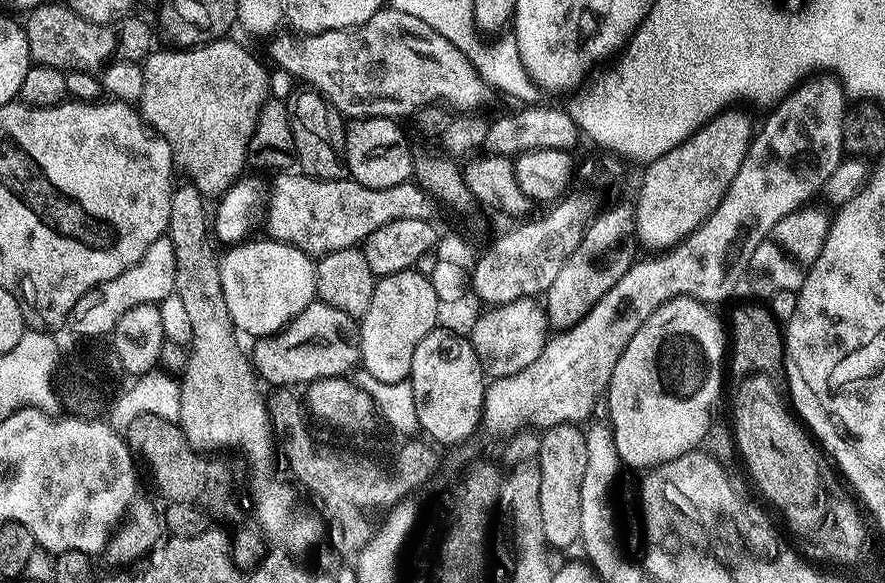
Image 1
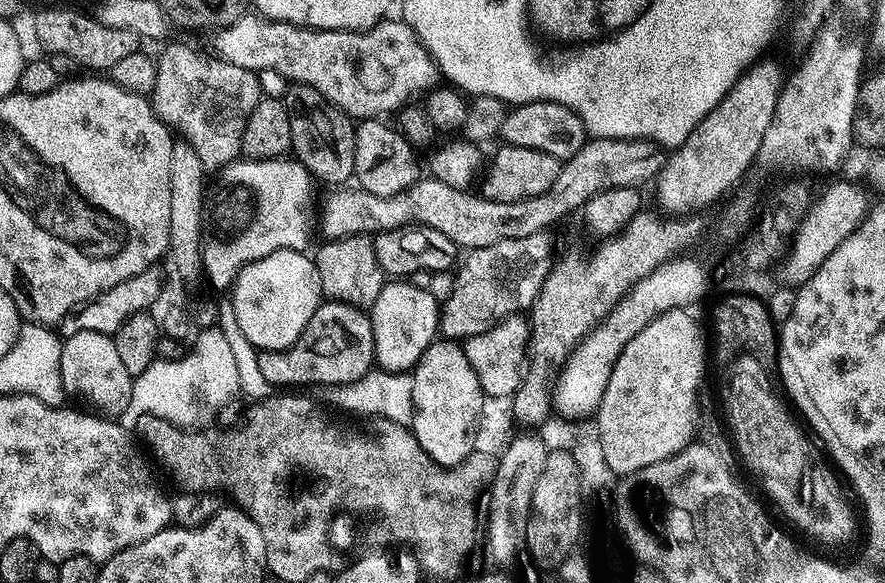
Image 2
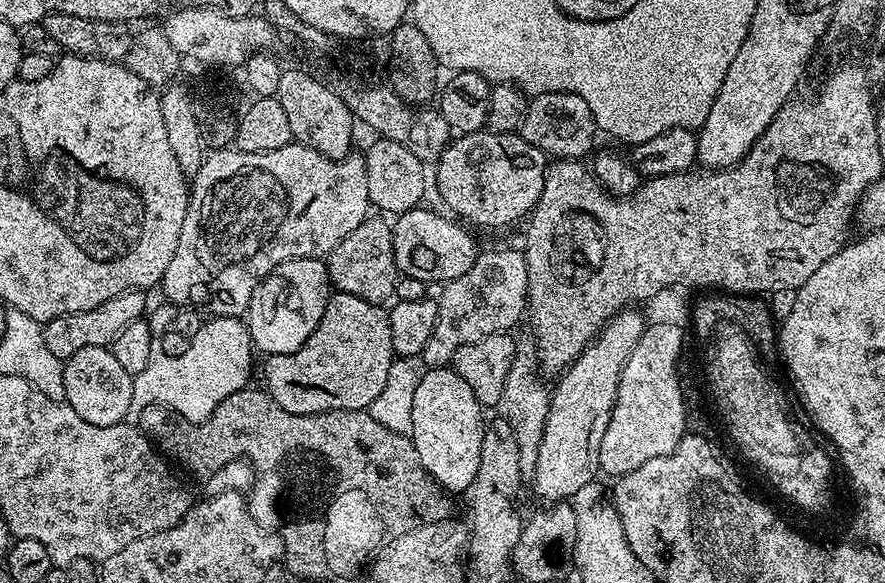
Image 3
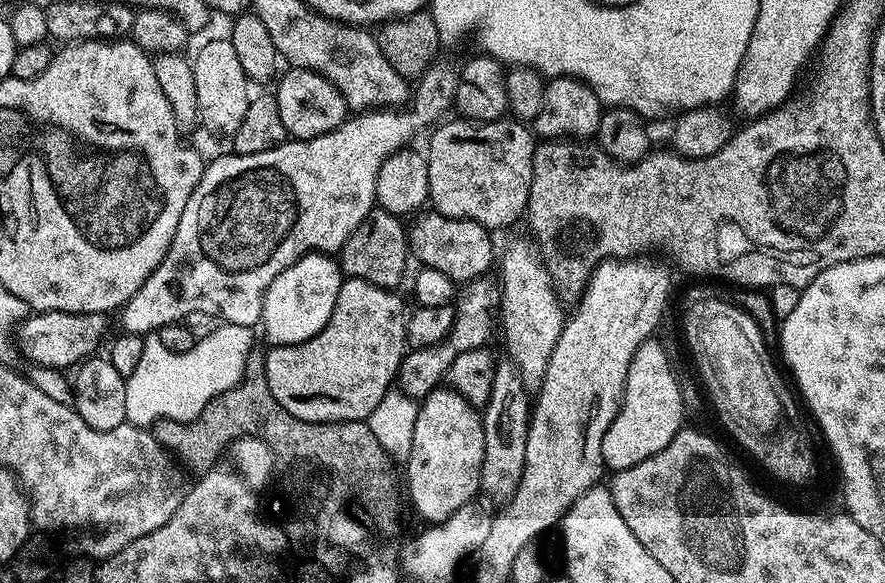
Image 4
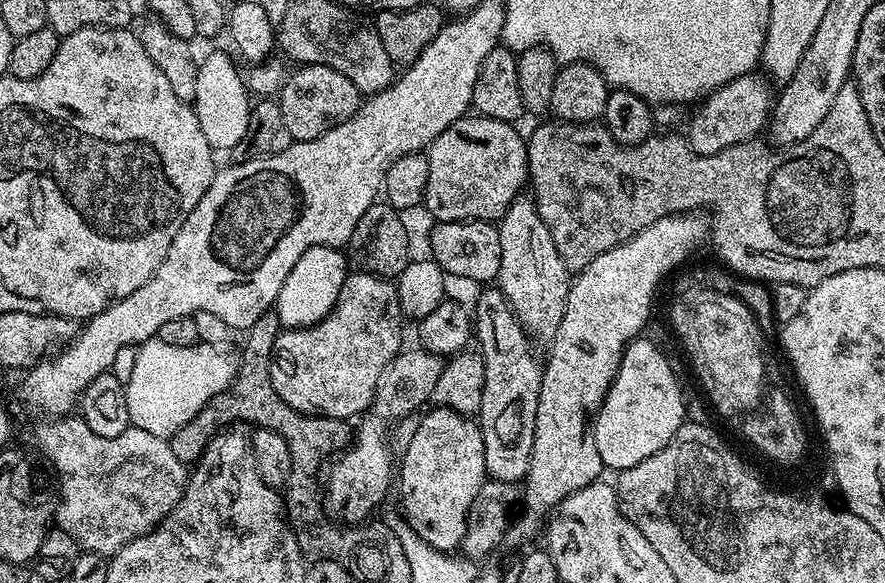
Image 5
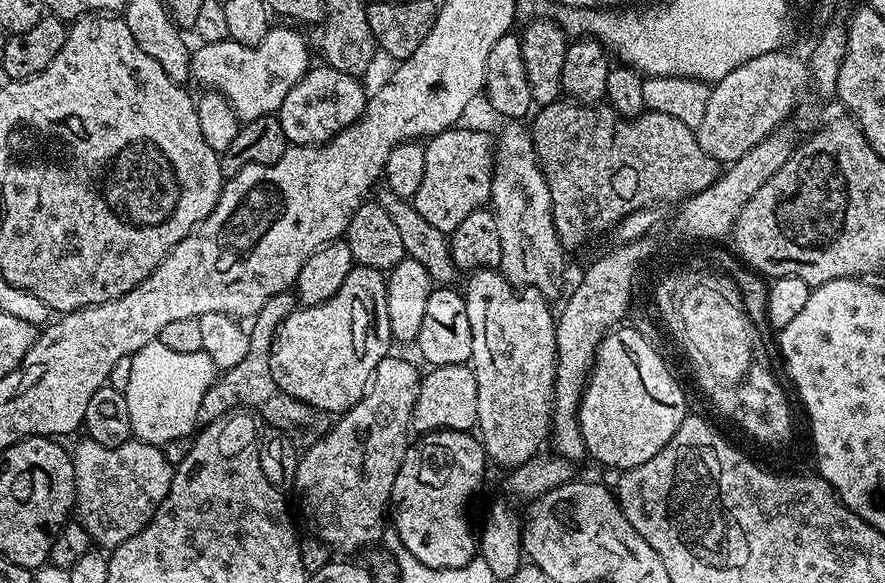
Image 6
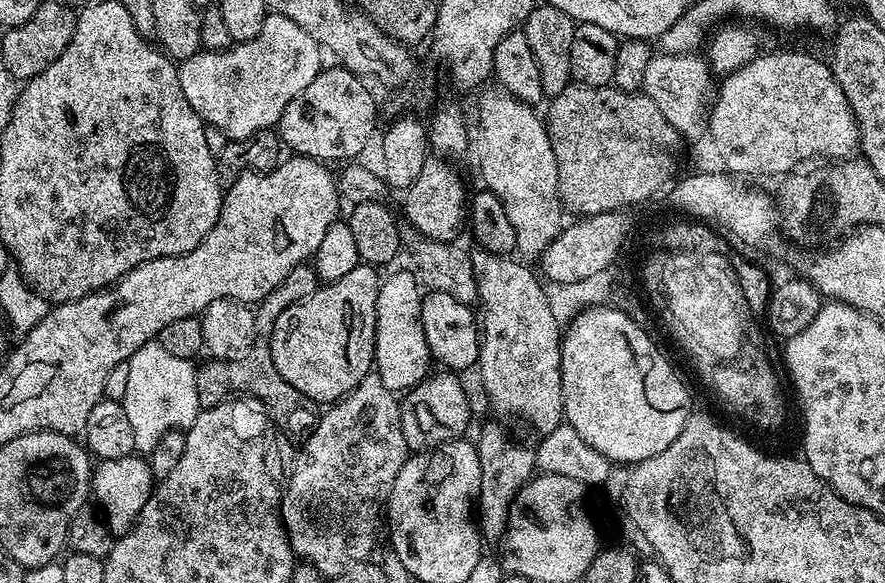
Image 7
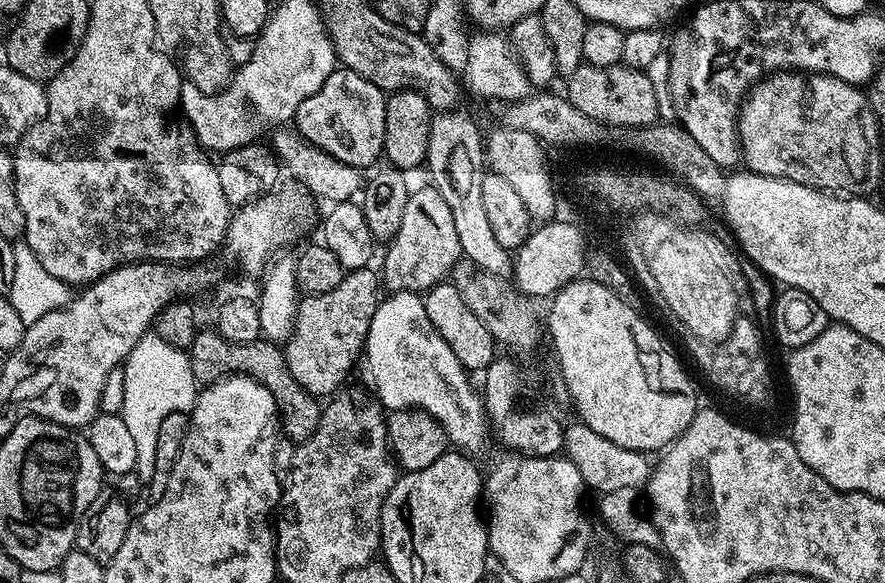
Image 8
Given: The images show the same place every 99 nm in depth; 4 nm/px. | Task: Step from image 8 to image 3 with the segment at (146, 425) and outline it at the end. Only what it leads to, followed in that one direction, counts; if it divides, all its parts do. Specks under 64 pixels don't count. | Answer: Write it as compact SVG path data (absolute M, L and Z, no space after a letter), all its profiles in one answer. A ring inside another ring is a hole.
M212 316L205 319L190 339L190 350L178 358L157 355L151 364L132 381L129 417L139 417L140 411L151 404L161 404L173 413L197 424L210 414L230 394L249 387L252 376L254 345L248 325L239 316Z

